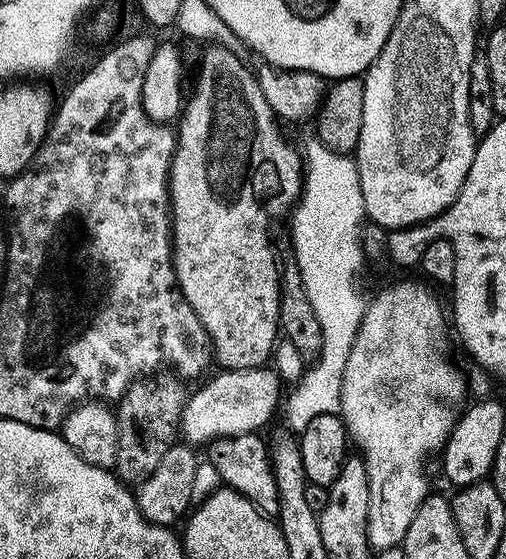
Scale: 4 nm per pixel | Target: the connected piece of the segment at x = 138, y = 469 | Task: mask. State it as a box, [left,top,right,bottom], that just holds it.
[114,371,190,481]

